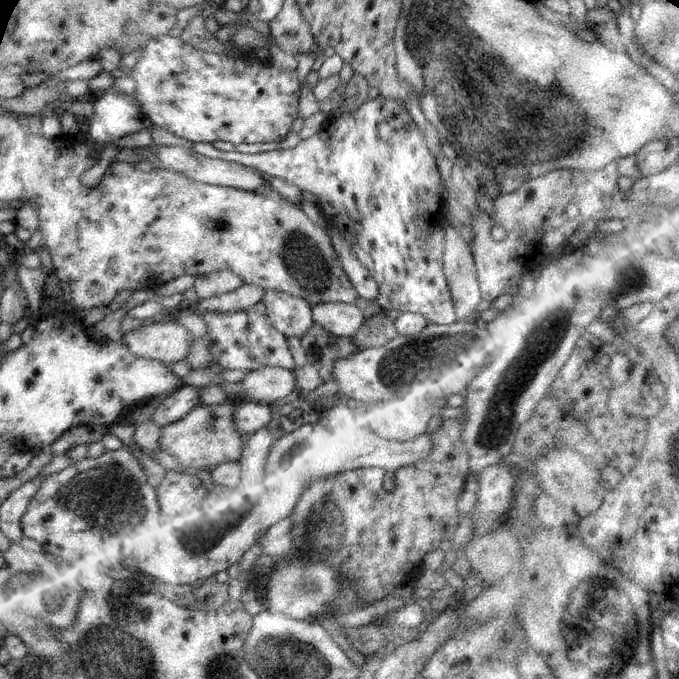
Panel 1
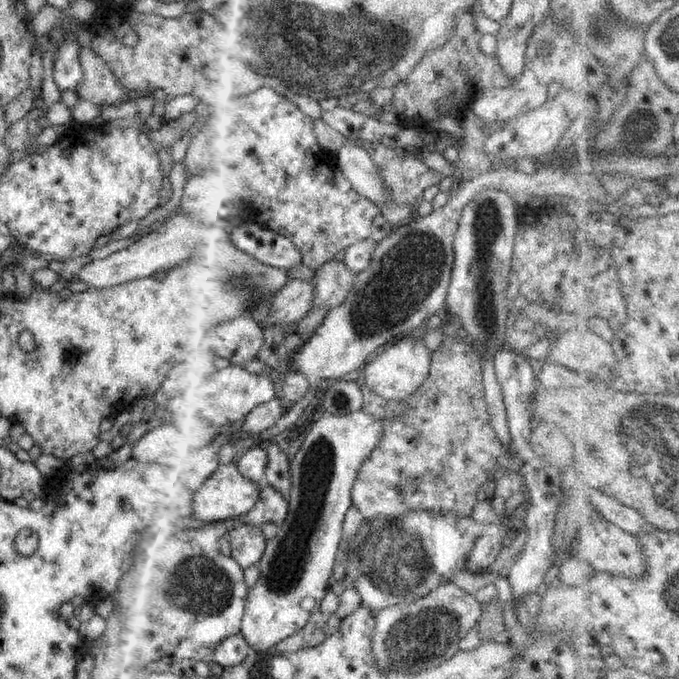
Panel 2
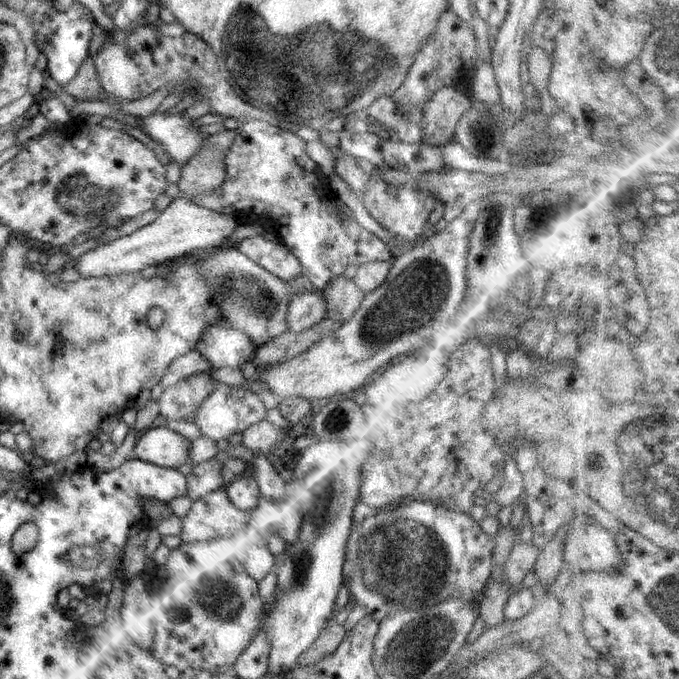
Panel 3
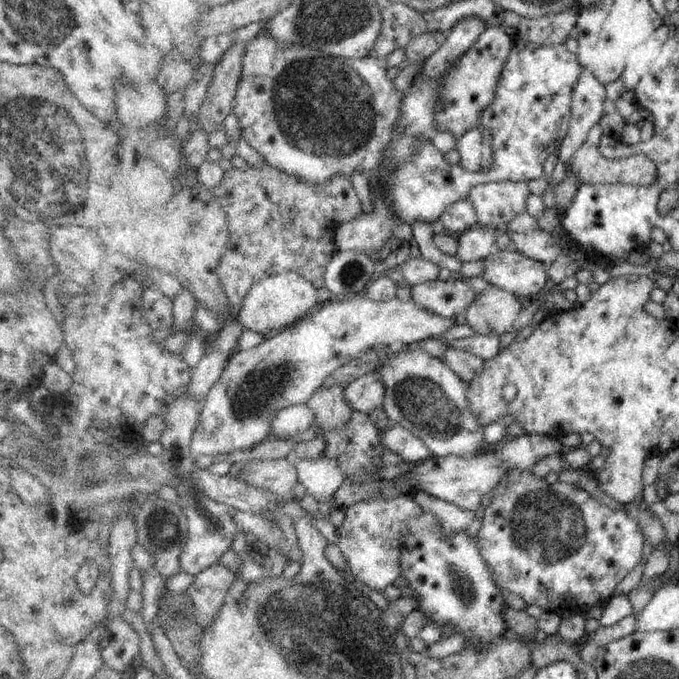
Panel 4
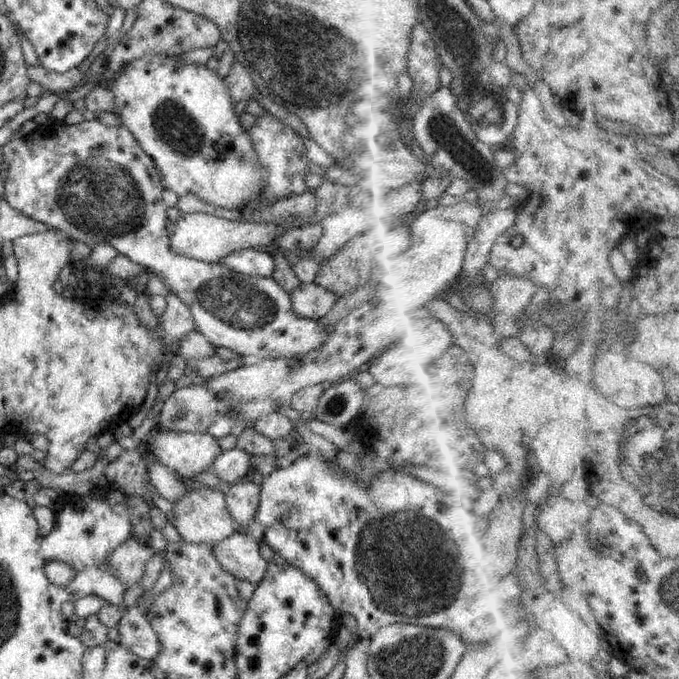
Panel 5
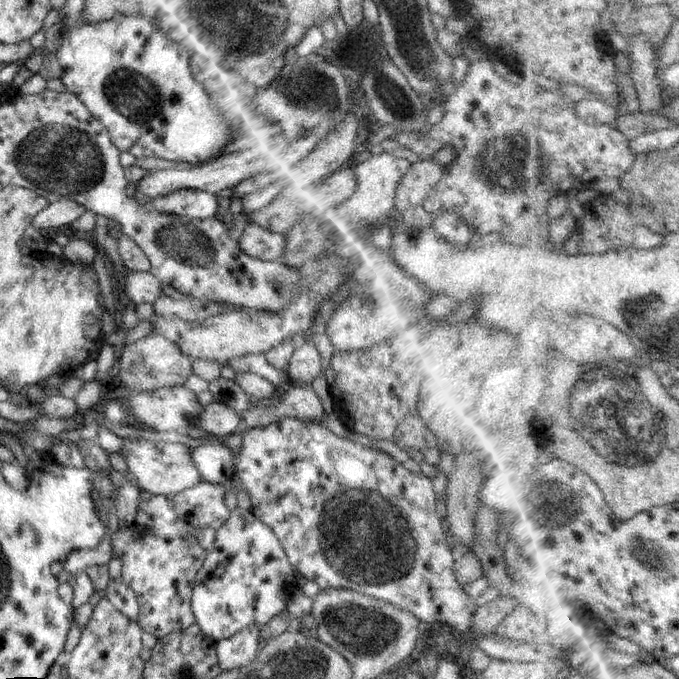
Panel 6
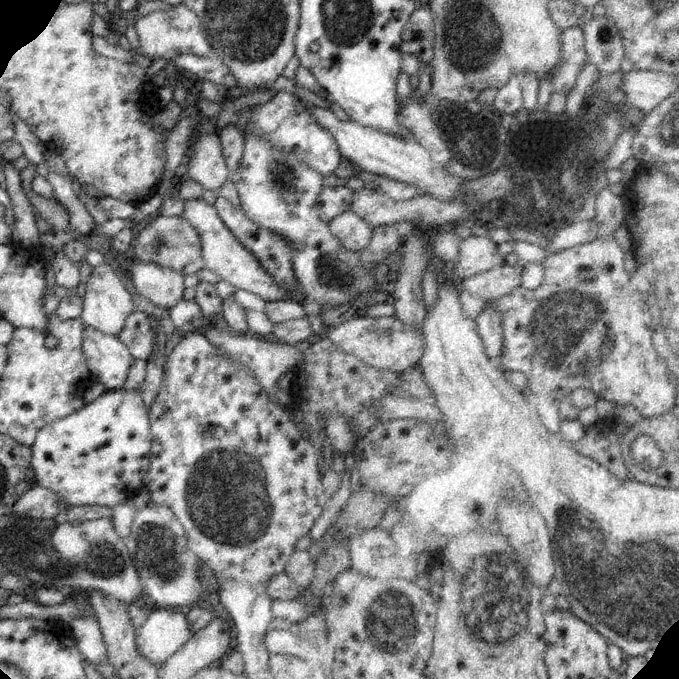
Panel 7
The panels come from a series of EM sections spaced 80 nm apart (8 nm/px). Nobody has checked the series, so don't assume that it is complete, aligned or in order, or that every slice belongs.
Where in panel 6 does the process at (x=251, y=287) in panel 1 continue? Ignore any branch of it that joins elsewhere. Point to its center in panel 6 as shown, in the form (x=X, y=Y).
(x=156, y=362)

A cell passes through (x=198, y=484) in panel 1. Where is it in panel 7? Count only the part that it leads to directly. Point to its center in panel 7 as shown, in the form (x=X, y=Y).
(x=107, y=360)

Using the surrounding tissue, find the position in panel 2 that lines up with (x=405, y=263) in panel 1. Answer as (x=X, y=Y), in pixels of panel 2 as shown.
(x=317, y=209)

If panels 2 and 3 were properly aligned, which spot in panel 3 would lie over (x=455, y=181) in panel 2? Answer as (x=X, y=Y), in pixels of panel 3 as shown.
(x=459, y=203)

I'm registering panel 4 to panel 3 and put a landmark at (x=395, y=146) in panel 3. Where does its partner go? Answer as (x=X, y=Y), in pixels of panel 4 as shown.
(x=249, y=532)

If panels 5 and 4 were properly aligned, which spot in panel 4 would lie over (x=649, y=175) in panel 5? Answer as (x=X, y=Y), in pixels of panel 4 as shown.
(x=20, y=440)

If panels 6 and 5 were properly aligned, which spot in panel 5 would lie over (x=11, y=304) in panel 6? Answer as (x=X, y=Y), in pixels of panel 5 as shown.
(x=56, y=357)

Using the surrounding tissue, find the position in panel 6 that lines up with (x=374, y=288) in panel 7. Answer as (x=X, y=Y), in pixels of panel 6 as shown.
(x=331, y=271)

